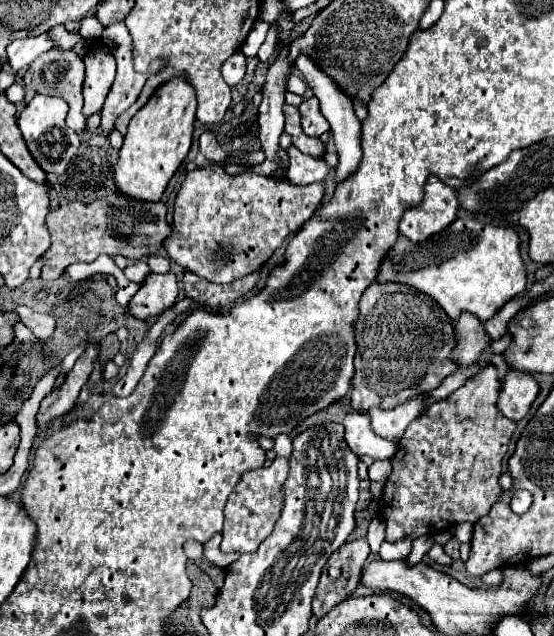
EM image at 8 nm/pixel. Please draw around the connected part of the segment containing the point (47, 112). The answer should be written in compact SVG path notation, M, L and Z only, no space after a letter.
M35 95L33 101L17 117L19 129L21 129L23 139L27 143L27 149L33 155L35 163L45 173L63 175L67 171L71 159L75 157L79 145L81 145L79 135L65 125L67 111L69 111L69 105L63 99L59 99L59 97L47 97L47 95Z

